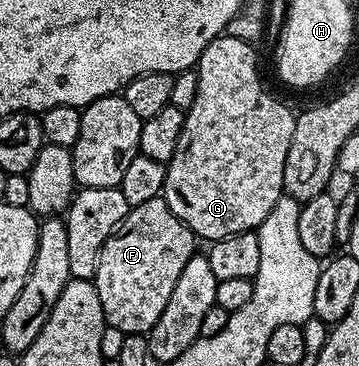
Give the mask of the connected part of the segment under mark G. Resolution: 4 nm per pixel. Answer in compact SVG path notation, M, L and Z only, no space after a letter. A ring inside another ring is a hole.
M220 36L209 43L205 48L205 52L201 52L197 63L199 72L197 96L193 98L193 104L184 113L181 140L177 140L177 152L173 152L171 161L166 163L167 175L165 176L165 184L163 185L161 197L167 201L173 213L195 233L196 239L199 240L203 240L203 238L207 238L206 240L218 240L228 238L234 234L258 231L259 226L265 220L265 216L269 216L269 212L273 212L273 204L277 204L277 200L284 197L285 194L283 188L285 156L289 156L289 144L293 140L296 115L293 113L293 110L291 114L290 108L285 103L278 102L263 87L263 82L259 79L259 66L255 63L255 49L256 47L252 43L245 40L237 40L230 36Z

